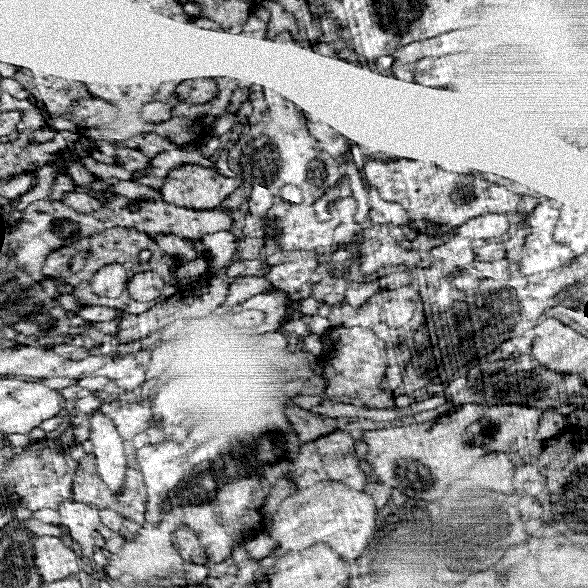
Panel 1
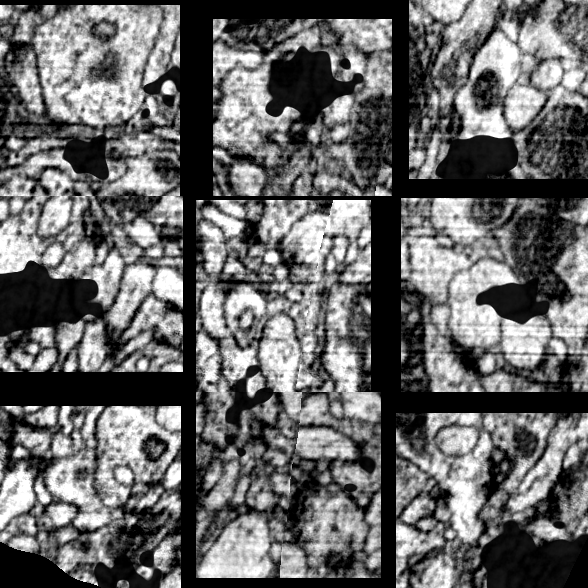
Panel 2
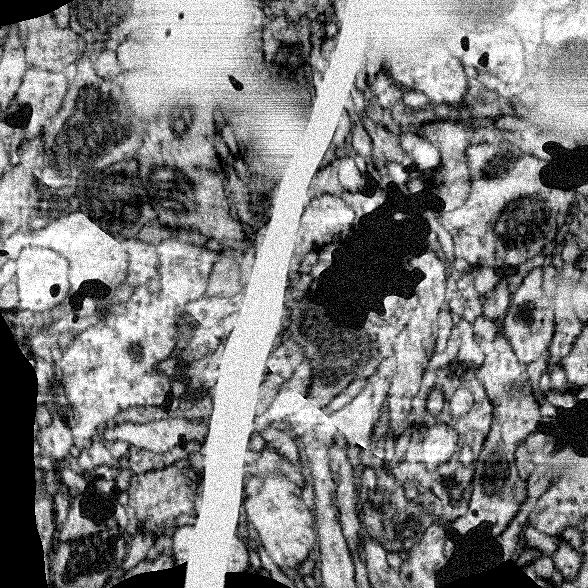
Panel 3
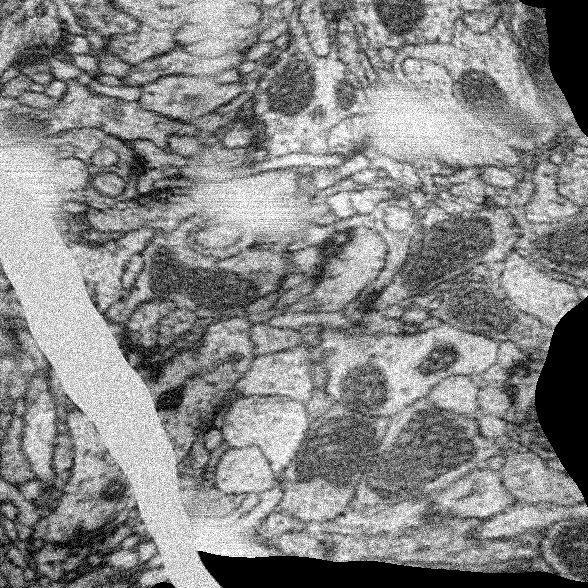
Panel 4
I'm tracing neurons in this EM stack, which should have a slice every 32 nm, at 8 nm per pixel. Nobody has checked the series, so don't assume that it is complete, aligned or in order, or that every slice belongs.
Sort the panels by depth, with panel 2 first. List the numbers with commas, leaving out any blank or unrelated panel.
2, 1, 4, 3

